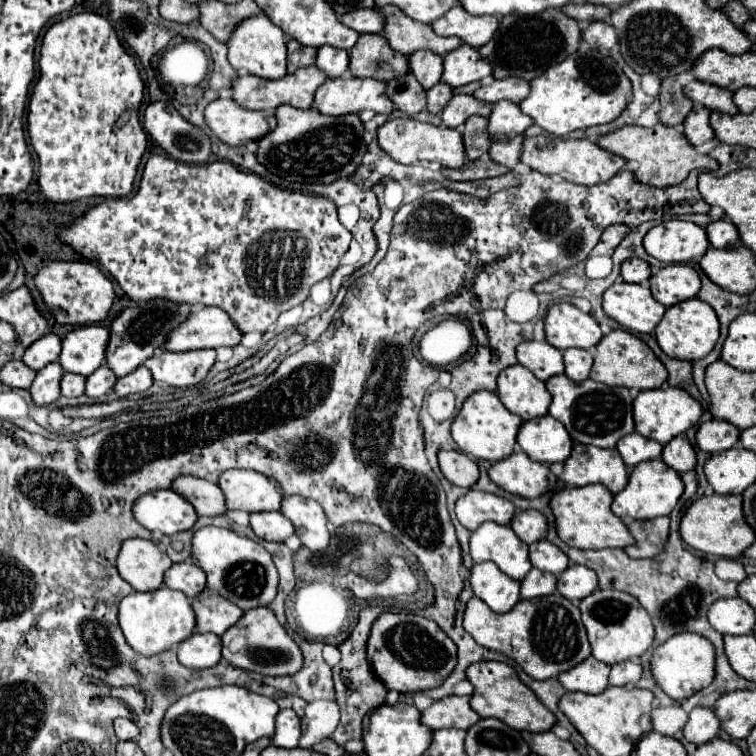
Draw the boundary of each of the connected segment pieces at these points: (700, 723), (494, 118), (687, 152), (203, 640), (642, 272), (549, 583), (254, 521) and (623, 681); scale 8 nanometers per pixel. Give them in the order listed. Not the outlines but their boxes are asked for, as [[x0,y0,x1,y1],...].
[[683,707,719,745],[487,101,533,141],[597,123,717,189],[177,633,221,669],[621,259,651,283],[521,569,557,599],[251,511,295,541],[609,661,643,685]]

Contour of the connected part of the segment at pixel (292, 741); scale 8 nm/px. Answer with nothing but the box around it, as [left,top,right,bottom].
[273,709,301,749]

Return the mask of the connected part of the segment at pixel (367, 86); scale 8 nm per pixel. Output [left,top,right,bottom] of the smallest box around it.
[313,79,393,115]

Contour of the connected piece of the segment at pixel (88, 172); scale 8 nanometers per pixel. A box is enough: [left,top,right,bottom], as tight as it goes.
[27,13,147,203]

